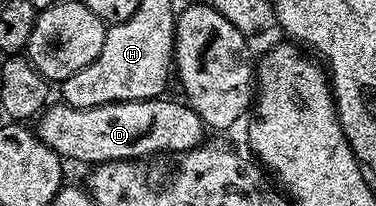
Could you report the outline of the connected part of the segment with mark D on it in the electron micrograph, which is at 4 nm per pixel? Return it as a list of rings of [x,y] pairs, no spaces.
[[[169,97],[149,100],[113,102],[92,108],[75,108],[62,102],[48,103],[38,113],[37,135],[64,161],[80,160],[86,166],[103,164],[106,160],[142,161],[142,156],[151,156],[163,150],[182,154],[204,143],[207,127],[190,105],[175,102]]]

